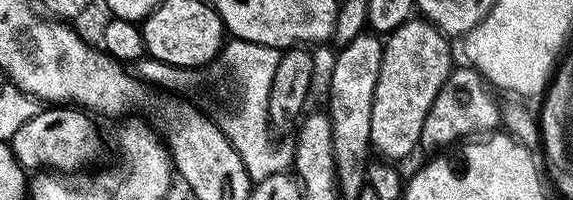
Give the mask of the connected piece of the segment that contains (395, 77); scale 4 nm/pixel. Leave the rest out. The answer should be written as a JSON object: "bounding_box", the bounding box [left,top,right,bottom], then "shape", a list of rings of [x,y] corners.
{"bounding_box":[370,16,452,160],"shape":[[[412,16],[402,23],[396,30],[383,39],[382,64],[378,73],[377,87],[374,90],[374,106],[370,117],[371,149],[381,154],[381,159],[396,160],[392,158],[408,158],[417,153],[422,136],[422,124],[426,124],[426,112],[430,112],[430,104],[438,96],[442,84],[452,74],[452,46],[449,39],[437,26],[425,22],[423,17]]]}

